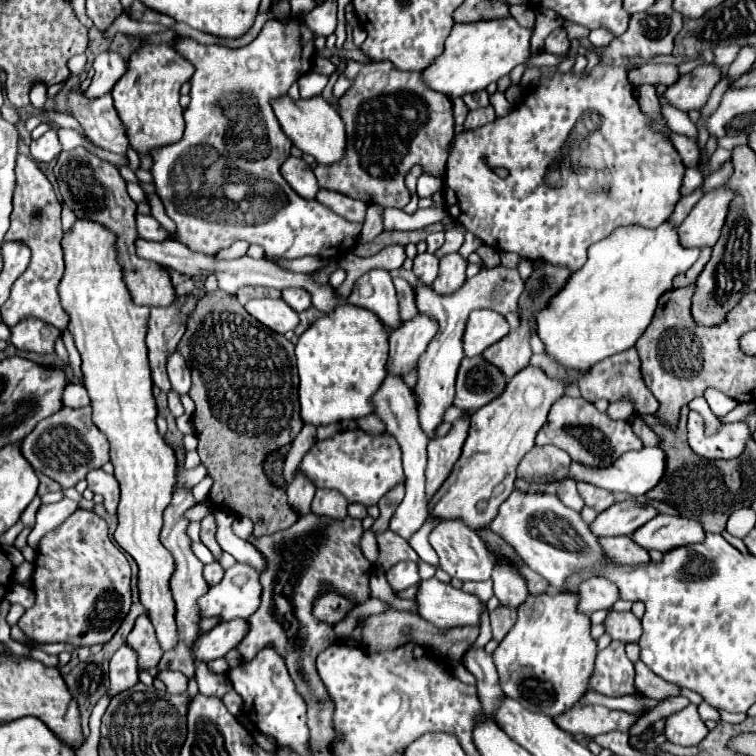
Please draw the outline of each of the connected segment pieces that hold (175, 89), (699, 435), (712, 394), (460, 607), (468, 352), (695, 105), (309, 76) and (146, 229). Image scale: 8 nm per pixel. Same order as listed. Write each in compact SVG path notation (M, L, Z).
M177 39L171 43L141 43L129 57L125 75L117 81L111 95L115 109L127 127L129 143L137 153L149 153L151 149L177 143L183 135L183 109L179 105L179 89L195 73L193 65L181 57L175 49Z
M689 413L689 445L705 459L735 459L743 453L747 439L751 437L749 427L739 423L723 423L715 435L705 435L705 421L699 413Z
M707 389L707 391L705 391L705 401L709 403L711 411L713 411L717 417L727 415L729 411L733 411L733 409L739 405L737 401L733 401L731 397L727 397L725 393L721 393L721 391L717 391L717 389Z
M431 577L427 581L421 581L415 595L417 603L417 615L425 621L433 623L439 629L453 629L453 627L465 627L465 625L479 625L479 615L483 609L483 603L461 589L455 589L449 583L441 583L437 577Z
M479 309L469 315L463 333L463 353L465 357L481 355L487 347L497 343L509 333L509 325L505 317L493 313L491 309Z
M699 65L695 67L693 73L681 75L675 85L667 89L667 99L673 107L681 111L691 111L691 109L701 109L713 87L721 81L721 69L715 65Z
M309 71L309 73L301 75L301 79L299 79L299 91L301 91L301 97L303 97L303 99L311 99L311 97L321 95L321 91L323 91L325 85L327 85L327 75Z
M137 213L137 233L141 239L147 241L165 241L169 237L169 233L159 225L157 219L141 213Z

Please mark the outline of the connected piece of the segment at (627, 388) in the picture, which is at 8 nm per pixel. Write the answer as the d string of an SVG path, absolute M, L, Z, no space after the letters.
M635 349L617 353L613 357L607 357L605 361L599 361L597 365L593 365L589 369L589 373L585 371L579 377L579 391L583 395L583 399L595 403L597 399L607 399L609 403L621 401L621 399L629 399L635 407L637 415L647 415L647 413L655 413L659 409L659 401L653 397L653 393L645 387L643 377L641 377L641 369L639 369L639 355Z

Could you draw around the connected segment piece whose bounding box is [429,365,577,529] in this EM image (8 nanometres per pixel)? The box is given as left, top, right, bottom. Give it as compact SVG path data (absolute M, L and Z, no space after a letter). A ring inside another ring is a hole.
M527 365L509 381L501 397L471 413L469 437L463 445L463 453L447 481L429 501L429 513L439 519L463 519L465 525L471 529L481 529L489 525L489 521L493 521L493 517L497 515L501 503L513 491L515 469L519 461L535 447L535 437L539 429L545 425L551 405L565 395L567 383L575 385L577 375L567 379L553 379L547 377L541 367ZM529 385L537 385L543 389L545 399L537 409L529 409L525 405L523 393Z

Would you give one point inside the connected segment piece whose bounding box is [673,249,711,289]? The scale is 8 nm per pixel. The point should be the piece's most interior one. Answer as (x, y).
(685, 279)

